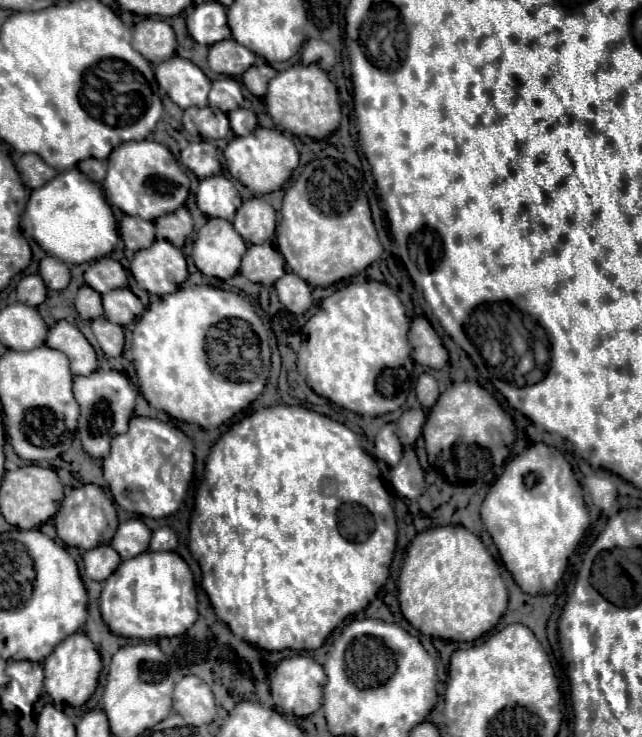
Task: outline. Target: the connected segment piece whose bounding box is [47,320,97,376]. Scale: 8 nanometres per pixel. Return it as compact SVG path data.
M59 320L49 330L47 346L53 350L61 350L69 358L71 372L75 376L89 376L97 370L97 356L93 346L79 332L79 328L69 324L67 320Z

